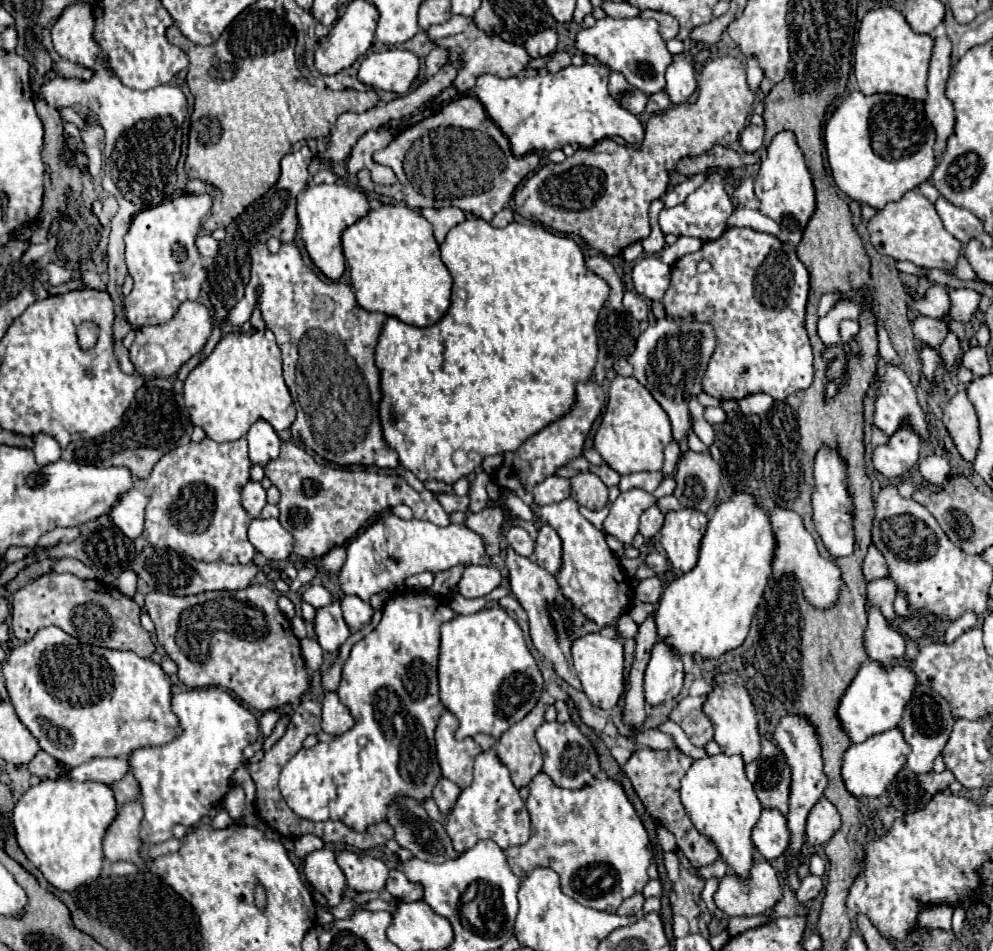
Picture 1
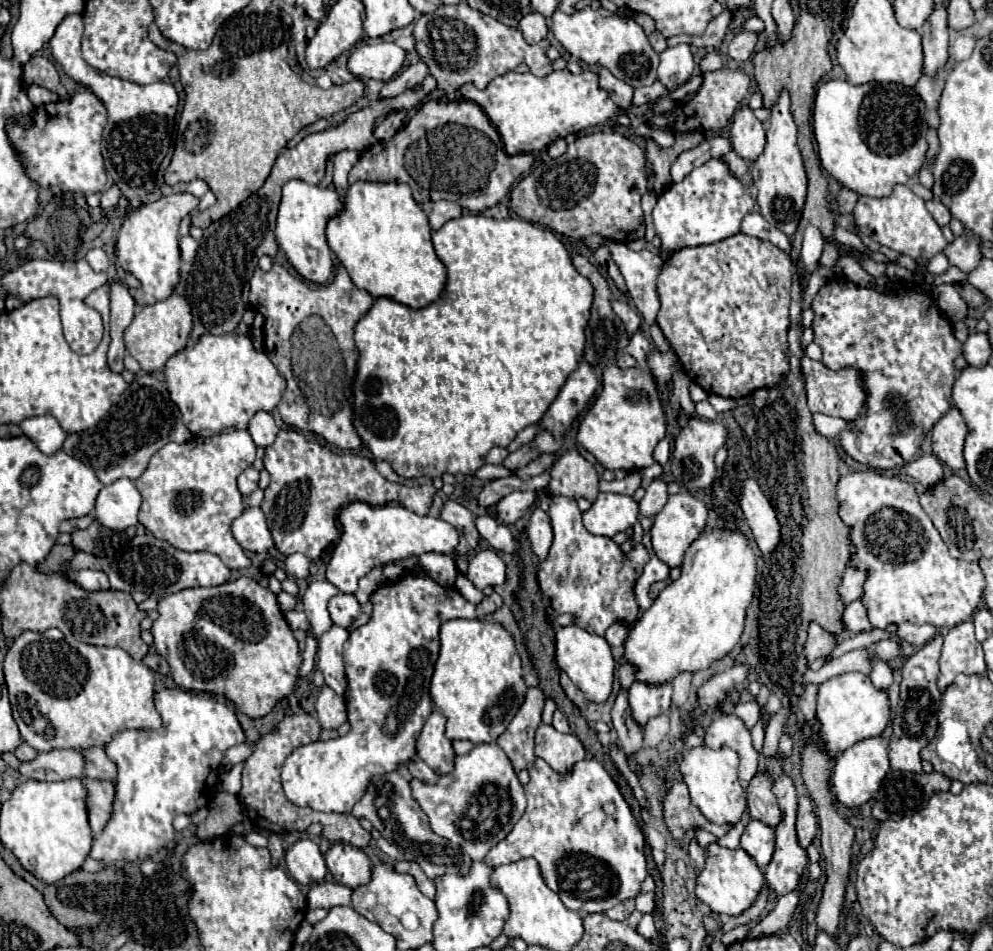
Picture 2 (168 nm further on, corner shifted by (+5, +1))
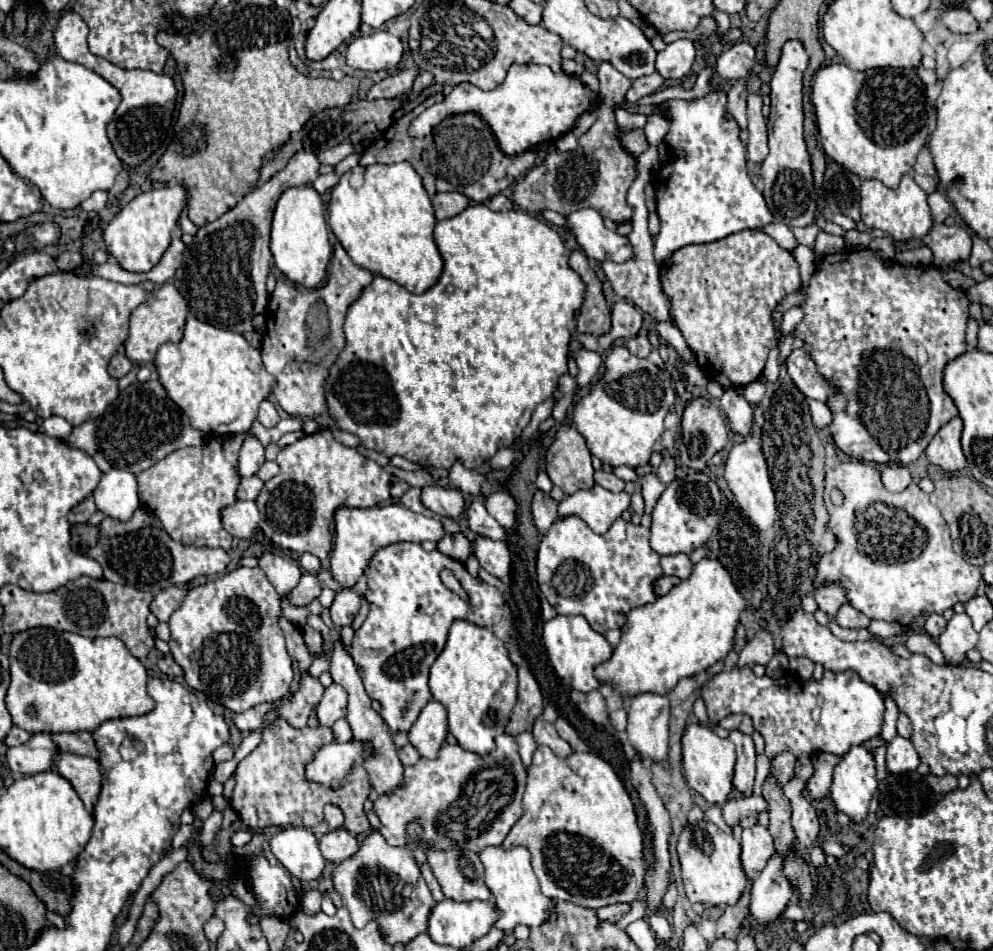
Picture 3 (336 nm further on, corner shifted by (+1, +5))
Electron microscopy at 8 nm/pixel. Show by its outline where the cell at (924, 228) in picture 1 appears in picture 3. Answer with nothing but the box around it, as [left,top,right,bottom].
[861,175,935,241]

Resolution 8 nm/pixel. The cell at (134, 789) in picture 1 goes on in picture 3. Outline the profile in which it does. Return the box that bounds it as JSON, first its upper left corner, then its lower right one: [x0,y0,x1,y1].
[51,731,99,759]

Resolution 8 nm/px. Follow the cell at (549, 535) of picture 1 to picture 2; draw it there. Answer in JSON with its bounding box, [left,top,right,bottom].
[527,509,553,559]

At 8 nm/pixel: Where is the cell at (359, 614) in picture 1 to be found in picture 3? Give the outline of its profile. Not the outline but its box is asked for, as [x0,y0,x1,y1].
[329,589,361,629]

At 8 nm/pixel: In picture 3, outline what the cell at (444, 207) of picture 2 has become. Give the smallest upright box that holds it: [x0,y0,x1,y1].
[433,191,469,221]

